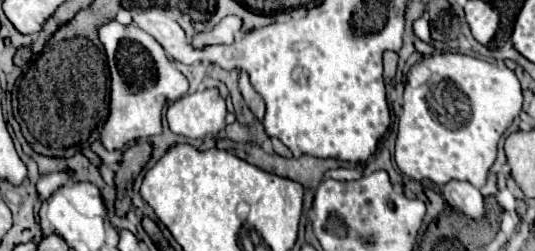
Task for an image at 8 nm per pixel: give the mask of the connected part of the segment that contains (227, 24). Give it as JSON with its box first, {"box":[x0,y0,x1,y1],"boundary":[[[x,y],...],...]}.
{"box":[191,16,241,48],"boundary":[[[227,16],[215,28],[195,34],[191,38],[191,46],[193,48],[205,48],[211,44],[231,44],[239,30],[241,30],[241,20],[237,16]]]}

